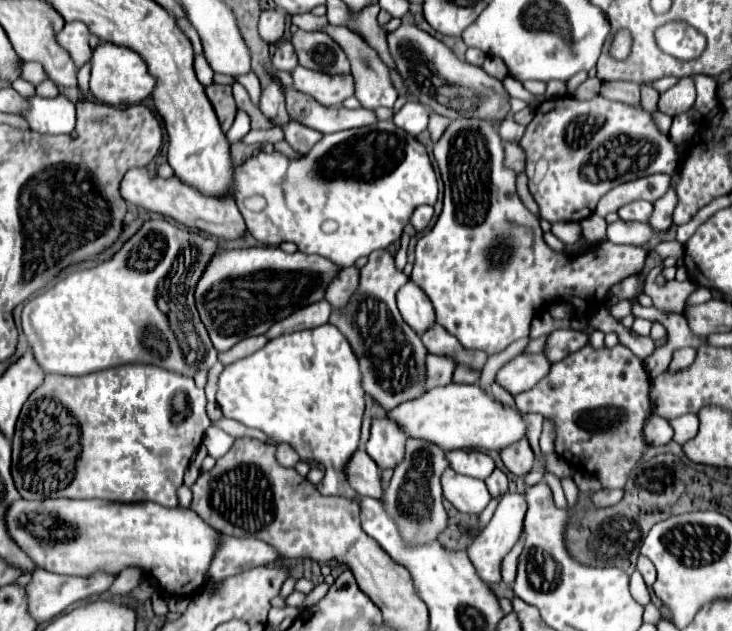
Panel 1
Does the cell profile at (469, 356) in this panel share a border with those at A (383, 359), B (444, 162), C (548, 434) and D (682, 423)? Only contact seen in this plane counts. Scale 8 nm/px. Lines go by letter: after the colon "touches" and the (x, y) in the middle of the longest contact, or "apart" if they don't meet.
A: touches (422, 345)
B: touches (459, 340)
C: apart
D: apart

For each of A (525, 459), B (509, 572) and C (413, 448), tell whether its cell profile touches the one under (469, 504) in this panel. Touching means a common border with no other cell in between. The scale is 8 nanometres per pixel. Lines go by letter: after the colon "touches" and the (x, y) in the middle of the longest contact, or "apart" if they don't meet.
A: apart
B: apart
C: touches (441, 484)

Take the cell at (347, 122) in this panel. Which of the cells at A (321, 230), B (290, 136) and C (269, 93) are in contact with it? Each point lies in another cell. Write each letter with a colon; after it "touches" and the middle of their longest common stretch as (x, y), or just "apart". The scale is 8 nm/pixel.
A: touches (350, 128)
B: touches (307, 125)
C: touches (285, 104)

